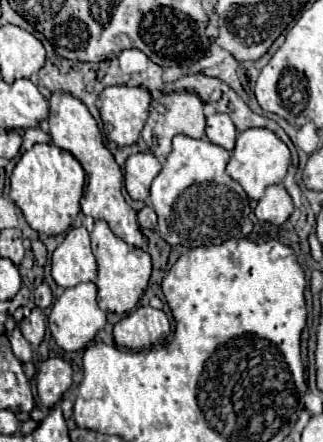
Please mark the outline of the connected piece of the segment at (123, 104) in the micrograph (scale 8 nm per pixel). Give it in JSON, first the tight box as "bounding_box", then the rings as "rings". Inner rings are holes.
{"bounding_box":[99,85,151,145],"rings":[[[113,85],[105,87],[99,99],[105,137],[117,145],[137,143],[147,119],[151,93],[145,87]]]}

